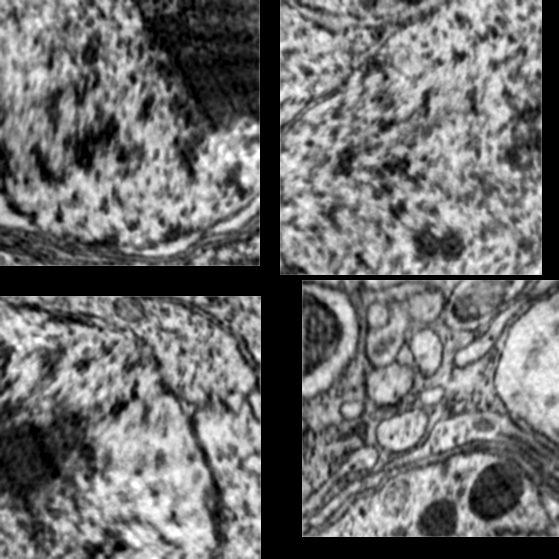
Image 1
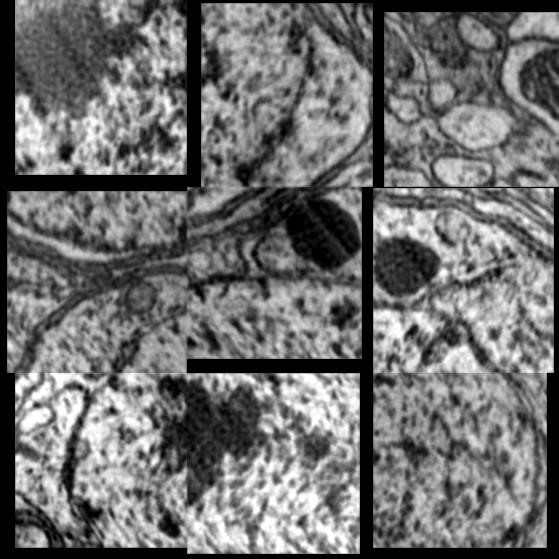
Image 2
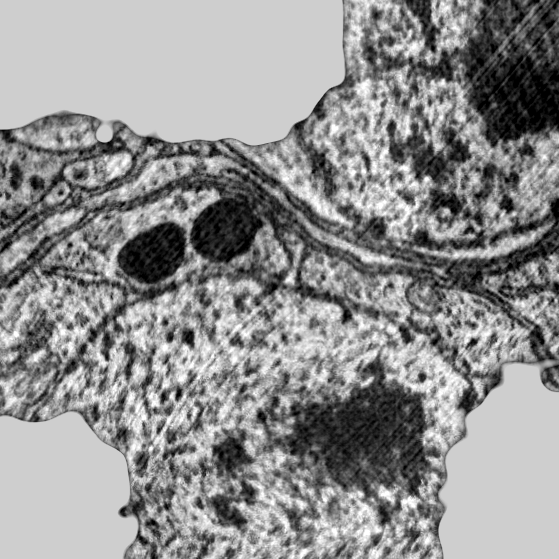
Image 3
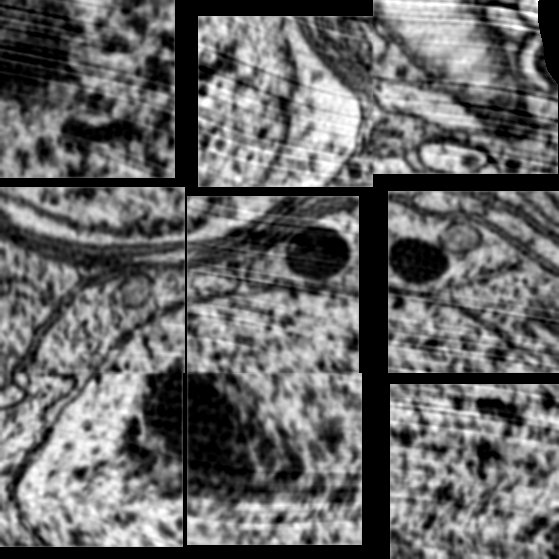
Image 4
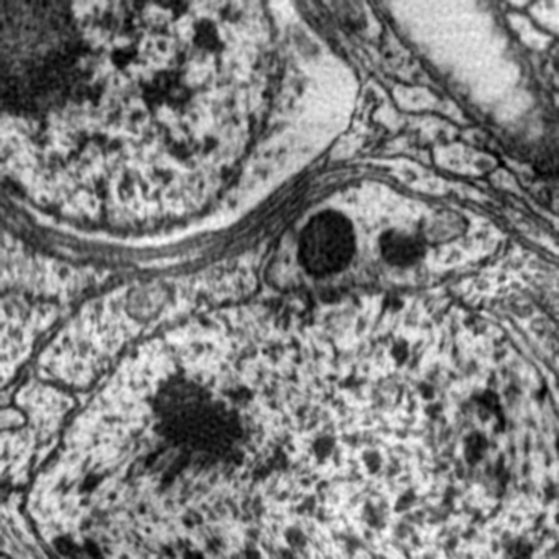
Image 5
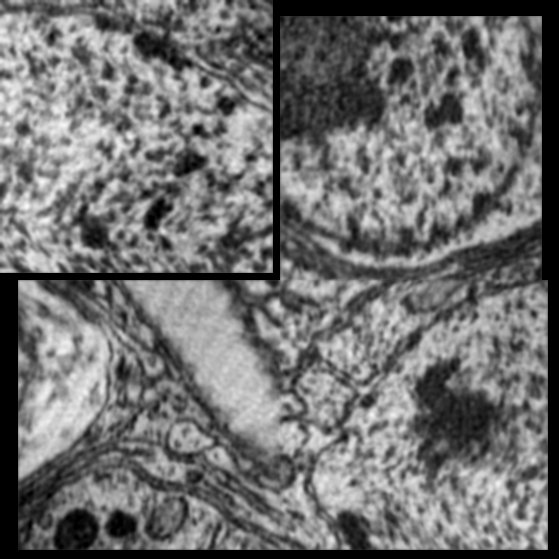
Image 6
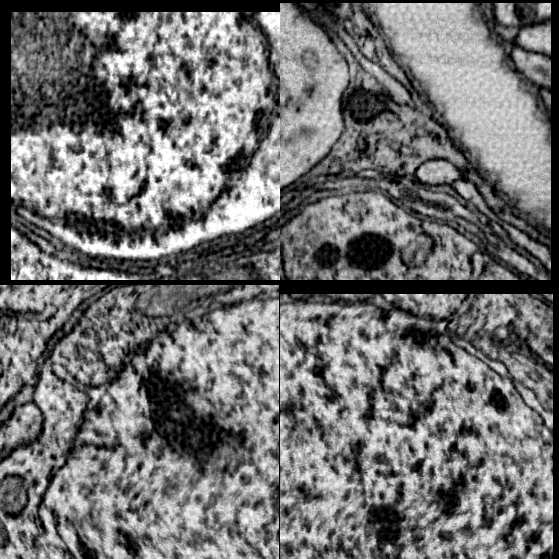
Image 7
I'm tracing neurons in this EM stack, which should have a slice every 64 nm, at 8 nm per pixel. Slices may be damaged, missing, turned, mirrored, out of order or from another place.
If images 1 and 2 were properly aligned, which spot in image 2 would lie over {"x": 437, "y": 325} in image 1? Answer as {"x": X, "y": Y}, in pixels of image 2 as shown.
{"x": 428, "y": 77}

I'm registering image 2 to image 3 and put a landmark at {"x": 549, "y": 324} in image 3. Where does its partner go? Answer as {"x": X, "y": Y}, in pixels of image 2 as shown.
{"x": 23, "y": 328}

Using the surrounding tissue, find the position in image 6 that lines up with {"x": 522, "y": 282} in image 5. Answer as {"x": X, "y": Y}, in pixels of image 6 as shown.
{"x": 233, "y": 23}

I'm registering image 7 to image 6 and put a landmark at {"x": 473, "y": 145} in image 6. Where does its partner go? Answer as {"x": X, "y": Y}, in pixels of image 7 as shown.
{"x": 209, "y": 145}

